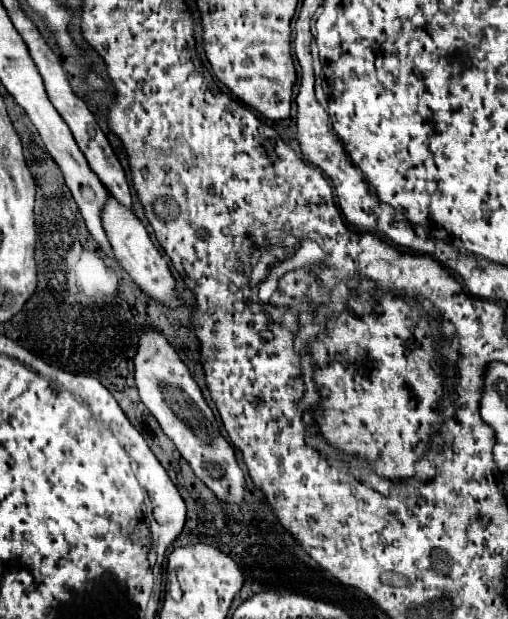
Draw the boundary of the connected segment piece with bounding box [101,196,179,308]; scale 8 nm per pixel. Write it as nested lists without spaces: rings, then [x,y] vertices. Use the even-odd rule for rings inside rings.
[[[109,196],[107,200],[109,202],[105,202],[105,208],[101,212],[101,222],[103,222],[103,230],[107,234],[107,240],[109,240],[111,248],[113,248],[115,260],[137,282],[137,286],[147,296],[151,296],[153,300],[161,302],[167,308],[177,308],[179,300],[175,296],[175,280],[171,276],[169,264],[161,256],[161,252],[155,248],[155,244],[151,242],[145,226],[139,222],[139,218],[133,214],[133,210],[125,208],[123,204],[119,204],[113,196]]]

